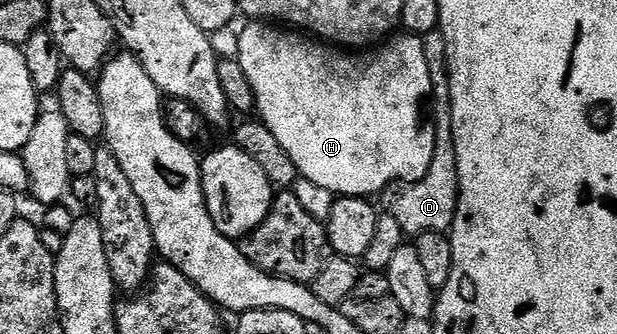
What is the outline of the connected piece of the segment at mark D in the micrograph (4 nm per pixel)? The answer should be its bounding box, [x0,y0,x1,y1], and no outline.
[392,31,458,238]

